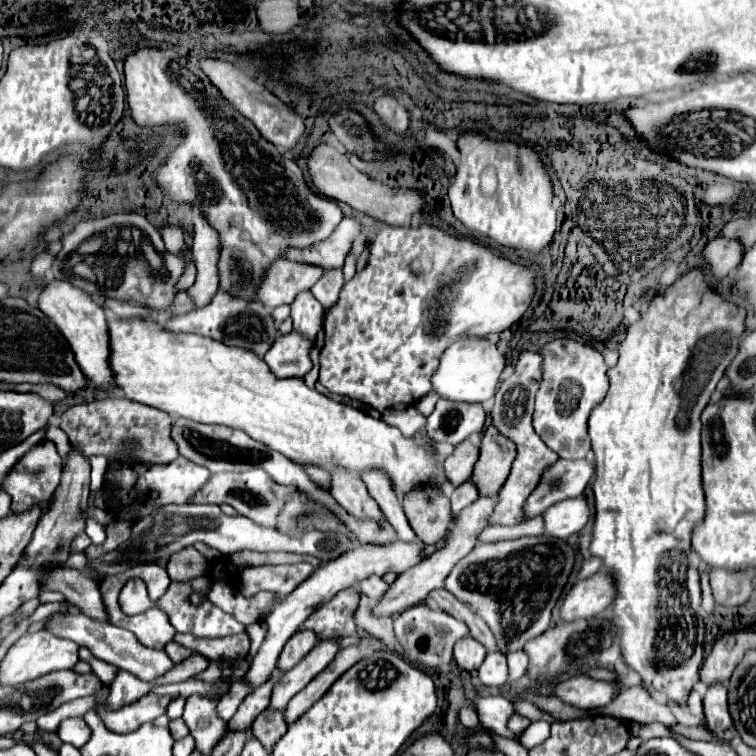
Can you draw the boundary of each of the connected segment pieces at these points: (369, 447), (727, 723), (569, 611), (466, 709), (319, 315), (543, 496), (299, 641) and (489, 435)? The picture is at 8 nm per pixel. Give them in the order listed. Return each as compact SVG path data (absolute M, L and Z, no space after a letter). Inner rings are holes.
M108 320L108 330L116 384L124 396L134 402L158 408L172 418L188 418L202 424L222 424L244 430L250 438L278 450L298 466L316 464L330 474L334 468L344 468L356 476L362 476L366 470L380 470L390 478L400 500L420 488L438 488L444 492L450 488L450 480L436 460L434 448L426 448L414 436L406 438L396 426L390 426L384 420L376 420L350 404L336 402L320 394L316 388L308 388L302 378L276 378L268 370L268 364L246 348L232 348L196 334L172 334L160 330L160 324L150 320Z
M716 684L708 688L704 696L704 716L706 716L706 728L718 736L722 736L728 728L732 728L726 686Z
M596 572L592 578L580 580L568 590L560 606L560 620L574 622L600 616L608 610L608 602L612 602L612 578Z
M462 706L460 712L458 712L458 718L464 724L464 728L468 728L468 730L476 730L478 728L478 716L476 716L472 706Z
M308 292L298 294L296 302L292 302L292 320L294 320L294 332L304 336L306 340L314 342L316 334L320 332L324 324L324 308L320 302Z
M558 458L552 466L548 466L542 472L540 482L524 502L524 508L522 508L524 520L544 514L544 510L548 510L556 502L582 496L592 474L594 474L594 466L586 460Z
M298 630L282 648L282 654L278 658L278 666L282 666L282 670L290 670L292 666L296 666L318 642L316 632L312 630Z
M488 426L480 444L480 458L472 474L472 478L480 482L480 494L492 494L492 490L500 490L510 474L514 458L516 444L502 436L496 426Z

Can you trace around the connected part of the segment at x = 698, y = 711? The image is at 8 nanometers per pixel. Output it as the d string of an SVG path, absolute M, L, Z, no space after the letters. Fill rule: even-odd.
M692 690L690 692L690 696L688 696L688 708L690 708L690 712L692 714L696 714L696 716L700 716L702 718L702 696L696 692L696 690Z

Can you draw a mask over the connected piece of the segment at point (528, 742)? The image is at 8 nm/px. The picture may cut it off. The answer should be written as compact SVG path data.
M536 720L536 722L532 722L526 730L524 730L524 734L520 734L520 744L524 746L524 748L534 748L534 746L538 746L538 744L542 744L546 738L550 735L551 725L542 720Z

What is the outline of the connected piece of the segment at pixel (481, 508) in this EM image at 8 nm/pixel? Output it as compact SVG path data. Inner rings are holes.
M478 496L476 502L472 502L470 506L466 506L458 516L456 522L448 534L446 544L440 550L434 550L428 558L424 558L420 564L408 568L404 574L400 574L396 578L396 582L390 586L390 590L384 594L384 598L376 604L376 614L400 614L410 606L416 606L420 602L424 602L428 598L428 594L436 588L444 588L444 580L448 578L448 574L452 572L452 568L456 566L456 562L460 558L464 558L464 554L468 554L476 542L478 536L484 528L488 528L488 520L494 512L494 506L498 502L498 496Z

